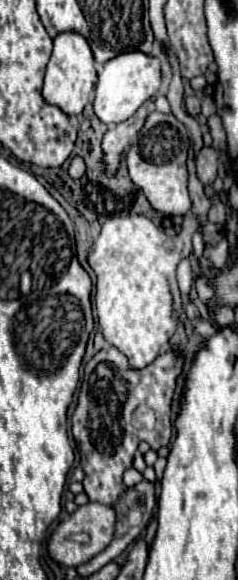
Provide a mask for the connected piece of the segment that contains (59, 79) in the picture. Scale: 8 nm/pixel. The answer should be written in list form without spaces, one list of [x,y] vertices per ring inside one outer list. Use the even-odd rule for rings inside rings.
[[[60,32],[60,36],[54,38],[54,52],[50,56],[44,76],[44,90],[42,90],[44,100],[56,104],[68,116],[76,116],[90,102],[94,84],[96,84],[96,68],[88,42],[78,32]]]

